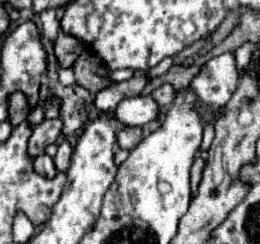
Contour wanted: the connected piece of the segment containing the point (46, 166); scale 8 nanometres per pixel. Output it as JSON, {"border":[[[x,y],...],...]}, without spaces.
{"border":[[[47,154],[37,156],[35,162],[33,162],[33,166],[35,166],[35,170],[37,170],[41,176],[47,176],[47,178],[53,178],[53,176],[57,174],[57,168],[55,168],[55,164],[53,164],[53,158],[47,156]]]}

